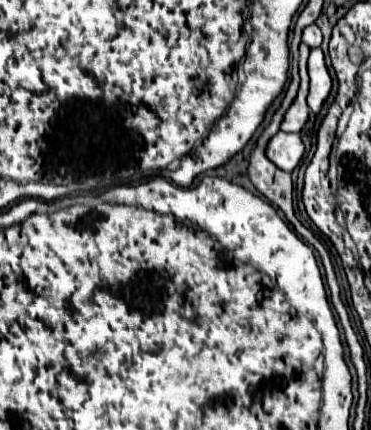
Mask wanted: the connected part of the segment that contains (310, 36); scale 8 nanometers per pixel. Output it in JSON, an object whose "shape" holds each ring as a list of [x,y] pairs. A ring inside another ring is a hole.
{"shape":[[[314,23],[314,25],[308,25],[306,29],[304,29],[304,33],[302,33],[302,43],[306,43],[310,49],[314,49],[314,47],[320,47],[320,43],[322,43],[322,31],[320,31],[320,27]]]}

